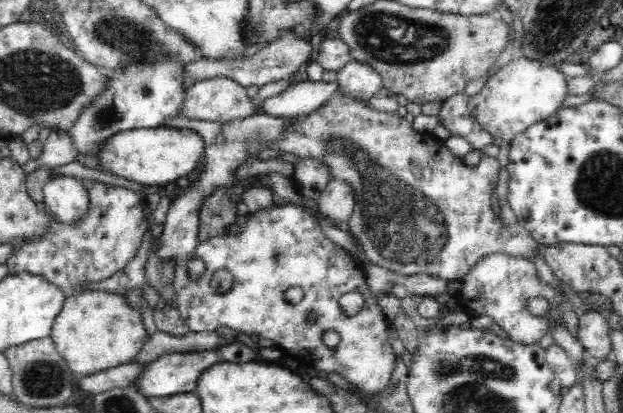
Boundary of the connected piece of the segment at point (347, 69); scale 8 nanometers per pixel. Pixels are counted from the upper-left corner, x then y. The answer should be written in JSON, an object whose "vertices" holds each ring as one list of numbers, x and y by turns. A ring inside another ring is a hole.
{"vertices":[[351,59,338,71,336,82,352,99,360,102,380,88,380,80,379,74,368,64]]}

